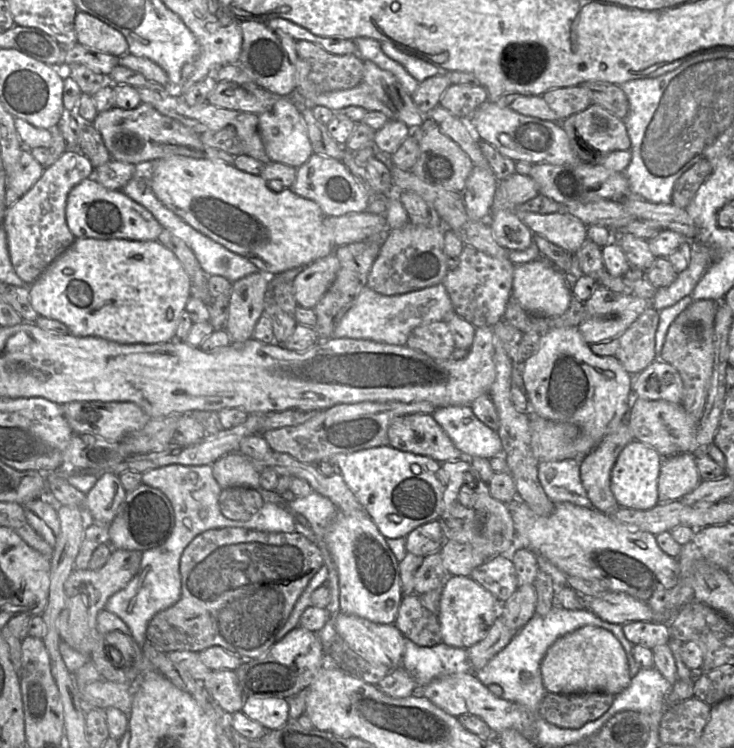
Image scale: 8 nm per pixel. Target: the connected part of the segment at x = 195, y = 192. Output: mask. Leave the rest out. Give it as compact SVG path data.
M176 155L149 161L155 161L152 176L152 190L156 197L167 208L172 210L176 215L181 217L186 223L195 228L197 231L223 245L228 250L247 258L250 262L257 266L259 272L262 272L269 277L281 274L293 268L306 267L314 261L326 257L335 251L334 244L329 238L329 233L325 228L325 215L323 214L320 206L311 199L307 199L295 194L290 187L284 187L282 191L274 192L269 189L268 182L260 175L253 175L239 170L234 165L227 164L223 160L195 159L187 156Z

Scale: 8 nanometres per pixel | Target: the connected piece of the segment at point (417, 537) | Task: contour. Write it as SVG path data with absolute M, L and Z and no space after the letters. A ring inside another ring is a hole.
M433 520L412 530L406 537L406 551L425 557L439 551L445 539L438 520Z

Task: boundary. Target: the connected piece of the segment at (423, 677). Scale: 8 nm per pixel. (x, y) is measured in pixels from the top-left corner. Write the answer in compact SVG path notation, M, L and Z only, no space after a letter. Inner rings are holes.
M404 637L405 652L402 666L422 689L436 678L456 673L472 672L468 653L464 648L439 643L423 647Z

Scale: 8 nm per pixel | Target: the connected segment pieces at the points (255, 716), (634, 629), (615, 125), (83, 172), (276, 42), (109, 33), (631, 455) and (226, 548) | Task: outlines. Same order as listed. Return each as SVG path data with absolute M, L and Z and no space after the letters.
M245 697L241 711L267 730L278 729L289 721L288 700L284 698Z
M634 621L622 625L625 637L633 645L641 645L650 649L668 644L671 631L666 623Z
M593 103L559 123L568 137L581 137L594 148L591 155L595 160L631 147L625 121L598 104Z
M66 151L54 164L44 169L34 186L10 208L3 224L11 263L16 274L32 285L46 268L76 240L66 222L66 203L70 191L81 181L94 176L94 167L79 151Z
M242 21L243 34L238 64L252 82L277 96L296 94L296 40L279 29L270 28L266 22Z
M77 12L75 32L77 43L91 49L116 57L129 53L129 46L123 34L85 12Z
M633 440L620 452L611 472L611 491L621 507L649 510L658 502L658 478L663 457L644 442Z
M235 527L207 530L195 537L185 548L179 565L181 575L181 596L174 605L160 611L150 620L146 630L146 639L165 653L174 651L201 652L212 646L220 646L229 653L243 659L258 658L274 645L277 633L286 623L297 600L309 584L310 580L323 565L324 559L318 544L310 541L304 535L296 531L266 532Z

